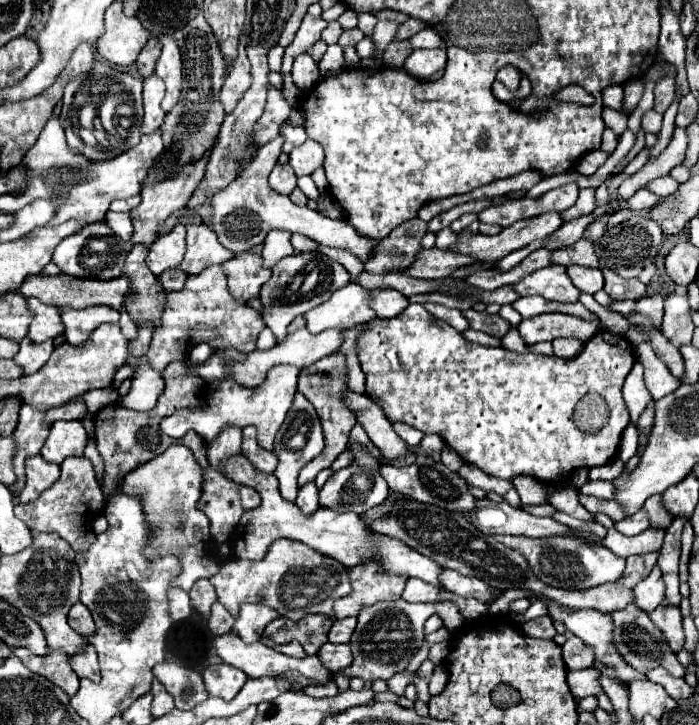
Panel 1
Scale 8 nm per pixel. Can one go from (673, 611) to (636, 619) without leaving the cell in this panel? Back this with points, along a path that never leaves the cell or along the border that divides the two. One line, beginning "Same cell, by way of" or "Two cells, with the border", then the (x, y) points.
Two cells, with the border (649, 615), (650, 621), (653, 622), (653, 624), (663, 633), (663, 636), (669, 643), (670, 649), (677, 655)

